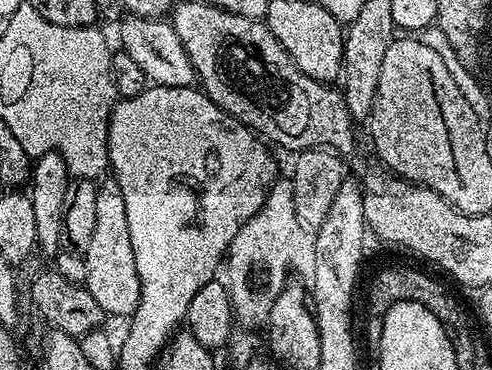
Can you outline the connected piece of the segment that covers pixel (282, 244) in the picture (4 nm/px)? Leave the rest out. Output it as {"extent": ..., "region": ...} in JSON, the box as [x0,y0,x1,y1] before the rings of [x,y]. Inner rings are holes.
{"extent":[225,179,317,329],"region":[[[282,179],[276,180],[275,183],[273,183],[271,187],[268,188],[268,193],[266,198],[264,199],[263,207],[261,208],[261,210],[259,210],[256,214],[254,214],[253,217],[251,217],[249,221],[247,221],[245,225],[243,225],[241,229],[238,230],[237,235],[230,243],[230,249],[225,259],[225,271],[226,271],[226,267],[227,267],[227,276],[225,276],[225,282],[227,285],[227,290],[230,293],[231,308],[235,314],[236,322],[241,327],[242,325],[245,326],[242,327],[245,329],[251,329],[247,327],[257,327],[257,326],[259,326],[260,328],[261,326],[264,326],[266,324],[268,315],[272,311],[273,302],[275,302],[277,297],[280,295],[281,289],[287,285],[290,278],[290,276],[288,276],[290,272],[297,274],[294,276],[297,276],[298,278],[301,279],[309,279],[311,277],[313,271],[315,271],[317,267],[315,231],[312,228],[304,227],[303,223],[297,217],[297,213],[294,208],[293,189],[290,180],[287,179],[283,179],[283,181]]]}

